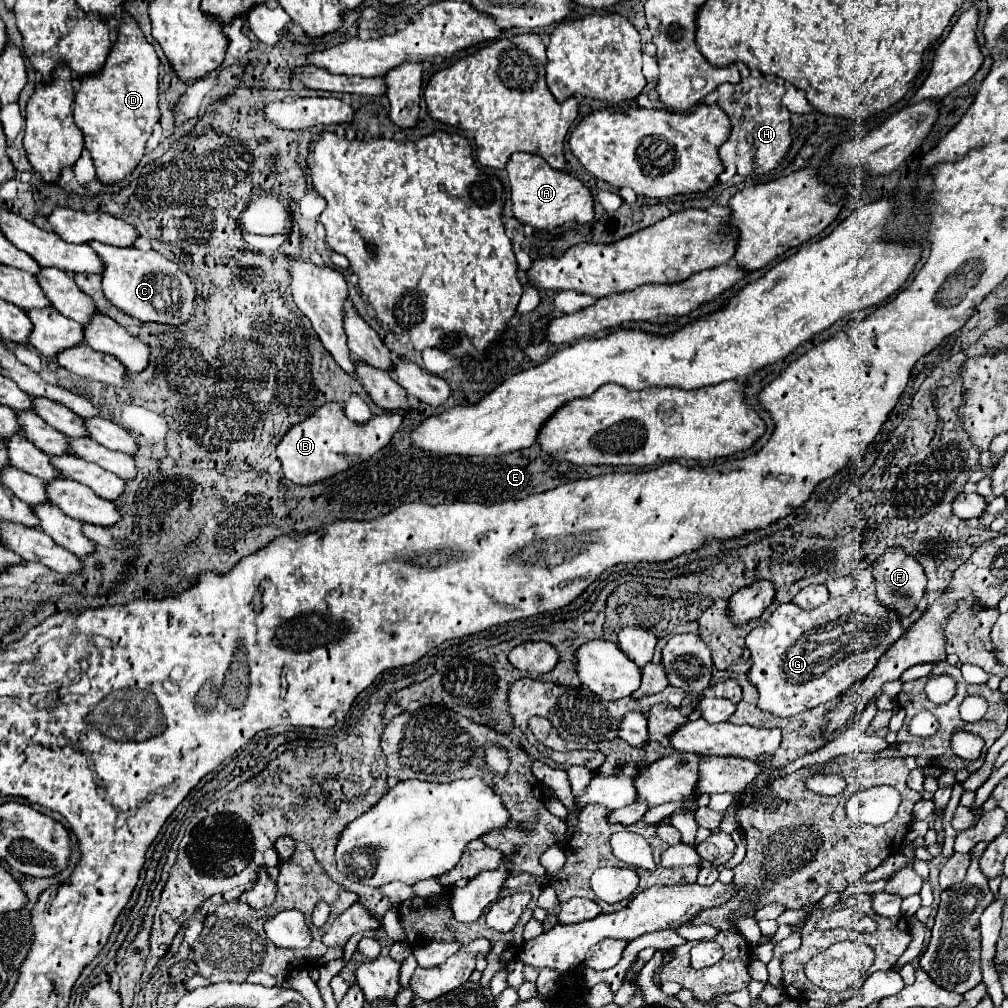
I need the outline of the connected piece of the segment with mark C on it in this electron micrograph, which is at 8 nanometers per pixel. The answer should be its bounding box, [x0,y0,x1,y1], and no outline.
[88,241,196,325]

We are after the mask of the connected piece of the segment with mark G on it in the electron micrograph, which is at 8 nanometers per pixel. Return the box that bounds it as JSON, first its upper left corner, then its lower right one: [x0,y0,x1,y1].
[746,583,902,717]

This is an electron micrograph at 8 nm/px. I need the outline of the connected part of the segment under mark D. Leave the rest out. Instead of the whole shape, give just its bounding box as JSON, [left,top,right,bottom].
[74,11,160,183]

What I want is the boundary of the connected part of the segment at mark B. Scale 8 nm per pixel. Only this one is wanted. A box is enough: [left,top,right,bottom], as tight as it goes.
[276,401,402,485]

